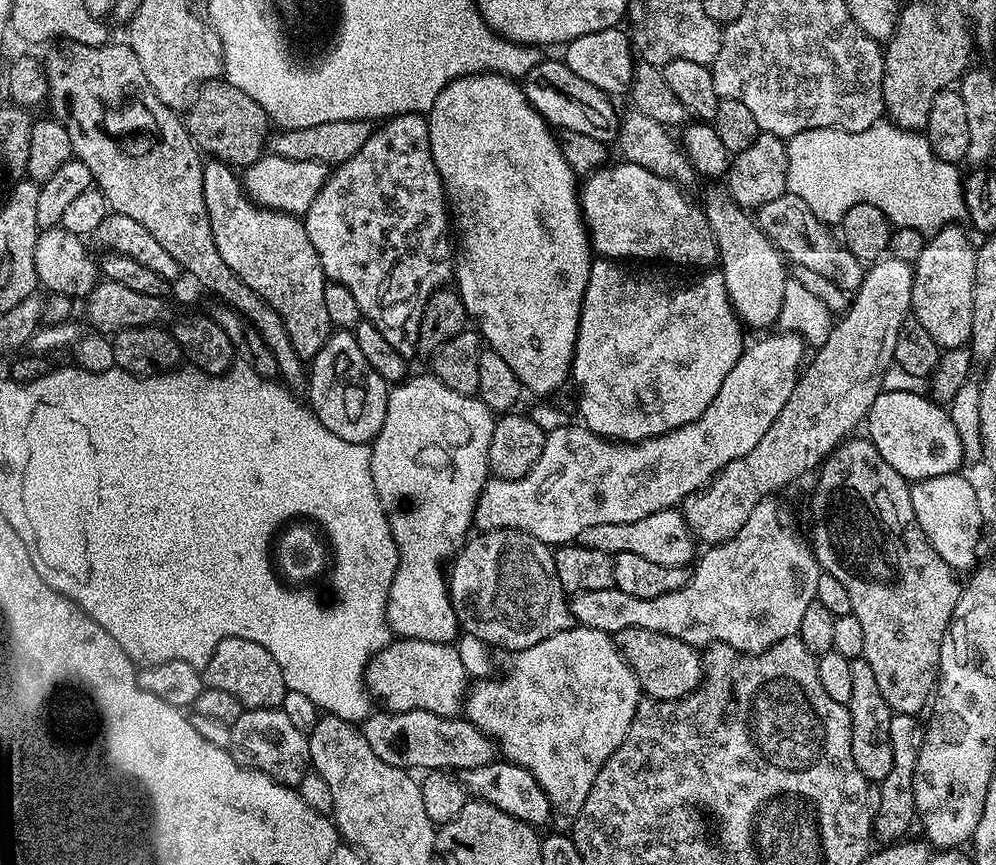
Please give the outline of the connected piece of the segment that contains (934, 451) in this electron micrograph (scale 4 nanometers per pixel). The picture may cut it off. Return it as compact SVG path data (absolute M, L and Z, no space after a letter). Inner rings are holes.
M881 391L866 417L867 437L898 474L915 482L953 475L963 465L963 447L949 411L919 391Z

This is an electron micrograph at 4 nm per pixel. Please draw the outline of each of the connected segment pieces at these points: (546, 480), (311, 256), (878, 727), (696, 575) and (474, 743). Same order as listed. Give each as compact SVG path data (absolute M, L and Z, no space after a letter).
M780 330L777 333L777 336L768 336L757 344L749 343L745 347L734 370L726 374L726 382L722 382L722 390L718 390L714 402L710 402L700 417L686 426L635 442L609 440L606 436L594 435L583 426L549 431L545 435L538 462L534 462L527 474L517 480L490 478L486 482L476 503L475 527L480 532L493 532L499 528L522 530L538 538L538 542L559 546L579 541L582 530L590 526L609 522L638 522L638 518L646 518L646 514L683 505L691 492L711 484L723 468L730 466L730 462L750 454L750 450L762 442L762 434L774 426L774 418L782 414L782 406L786 406L786 398L790 398L796 379L802 373L806 345L795 332Z
M212 158L205 163L202 190L218 254L222 254L226 266L230 266L250 290L258 293L280 315L301 360L311 361L328 341L333 326L330 314L326 314L326 277L322 262L314 250L314 242L310 242L310 234L306 234L303 219L260 207L244 191L237 169L222 160Z
M853 660L850 666L850 702L848 713L852 723L852 753L854 766L870 782L879 782L890 774L892 751L890 750L890 718L894 714L892 707L882 698L882 690L878 690L878 682L874 679L874 670L870 670L870 662Z
M776 498L763 500L754 506L754 510L750 510L750 518L746 518L738 534L722 544L711 545L705 551L708 553L695 561L686 586L658 598L634 598L634 594L622 594L622 590L614 586L606 590L577 592L570 600L572 619L581 628L593 628L609 634L627 628L641 628L670 634L670 638L678 638L693 646L729 644L739 652L759 654L797 635L810 602L816 598L822 569L816 560L813 545L805 537L804 540L796 533L796 524L786 505L779 504Z
M379 710L380 712L369 713L360 726L363 737L369 743L370 748L382 762L390 766L398 766L405 770L461 770L473 769L474 766L488 765L498 759L498 749L495 739L484 732L478 730L476 726L467 720L467 718L451 717L433 714L426 710L410 710L402 712L389 712Z

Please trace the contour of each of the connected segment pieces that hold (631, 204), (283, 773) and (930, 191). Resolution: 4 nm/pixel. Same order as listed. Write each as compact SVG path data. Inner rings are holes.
M619 163L595 169L580 188L580 206L584 210L584 223L588 226L593 253L597 257L617 262L669 260L672 264L697 264L700 270L715 265L718 257L710 224L706 214L684 197L685 189L675 181L651 173L642 166Z
M249 708L241 711L239 718L232 723L230 751L247 767L257 768L279 784L299 785L300 779L310 771L312 755L308 749L308 733L293 726L280 708Z
M881 122L861 132L843 132L840 128L802 130L787 137L788 191L802 198L810 211L814 208L847 208L873 204L898 228L913 228L931 234L965 219L964 185L957 165L934 154L927 135L907 132L891 122Z

